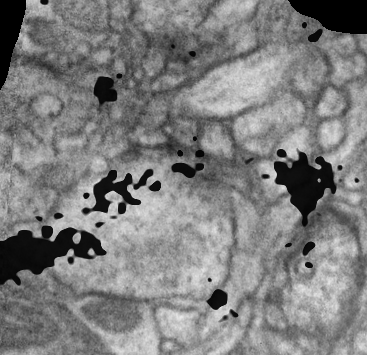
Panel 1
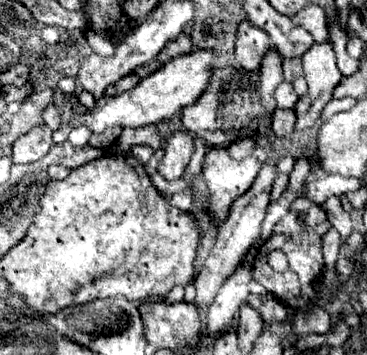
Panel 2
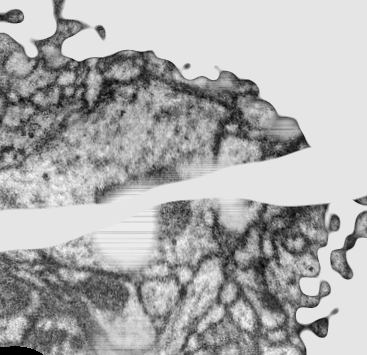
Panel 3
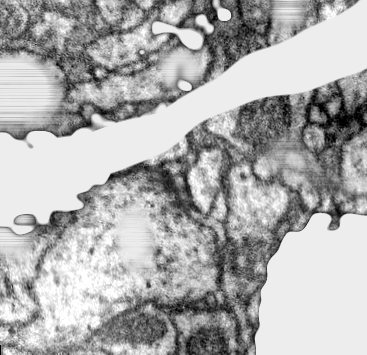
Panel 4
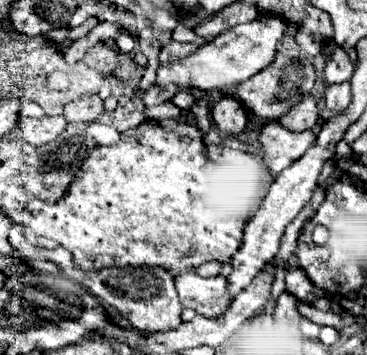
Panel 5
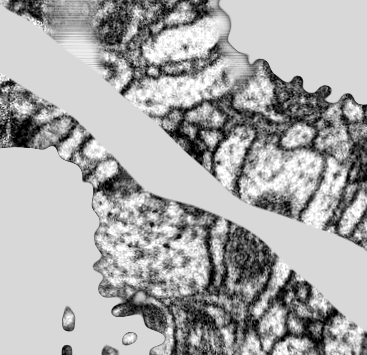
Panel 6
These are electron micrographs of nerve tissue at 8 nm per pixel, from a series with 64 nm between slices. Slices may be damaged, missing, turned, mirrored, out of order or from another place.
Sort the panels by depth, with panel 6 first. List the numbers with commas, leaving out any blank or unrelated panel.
6, 4, 2, 5, 1, 3

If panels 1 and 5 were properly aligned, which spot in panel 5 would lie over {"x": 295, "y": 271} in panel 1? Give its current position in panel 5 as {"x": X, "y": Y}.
{"x": 312, "y": 235}

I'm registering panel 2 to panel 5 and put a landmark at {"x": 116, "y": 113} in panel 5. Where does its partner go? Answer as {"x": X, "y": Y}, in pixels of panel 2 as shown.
{"x": 64, "y": 152}

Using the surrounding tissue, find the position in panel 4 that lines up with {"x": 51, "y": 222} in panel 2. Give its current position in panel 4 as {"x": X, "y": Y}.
{"x": 77, "y": 226}

